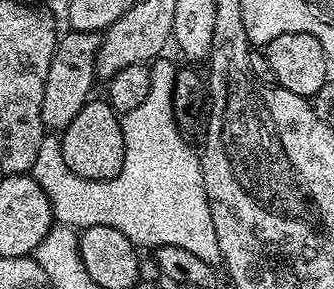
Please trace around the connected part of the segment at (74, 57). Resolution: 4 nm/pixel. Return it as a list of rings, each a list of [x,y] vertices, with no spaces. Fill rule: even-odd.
[[[66,31],[59,36],[58,45],[48,67],[48,79],[44,79],[44,99],[40,103],[43,126],[50,131],[61,131],[80,115],[80,107],[91,100],[96,82],[98,52],[102,46],[102,33],[75,33]]]

